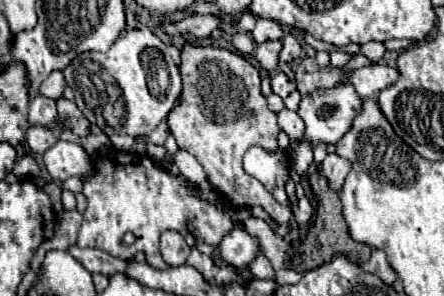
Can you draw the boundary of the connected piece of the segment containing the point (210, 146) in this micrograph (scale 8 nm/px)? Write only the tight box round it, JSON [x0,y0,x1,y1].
[168,43,298,231]

